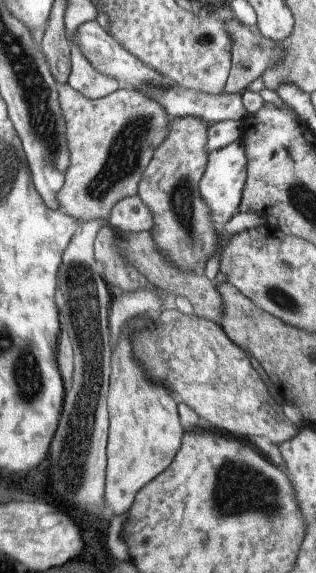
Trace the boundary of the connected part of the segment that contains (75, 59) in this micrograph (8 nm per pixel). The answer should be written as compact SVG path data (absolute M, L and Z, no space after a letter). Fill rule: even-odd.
M70 44L70 70L66 83L83 98L98 99L118 89L118 84L93 70L93 66L79 54L79 48Z

